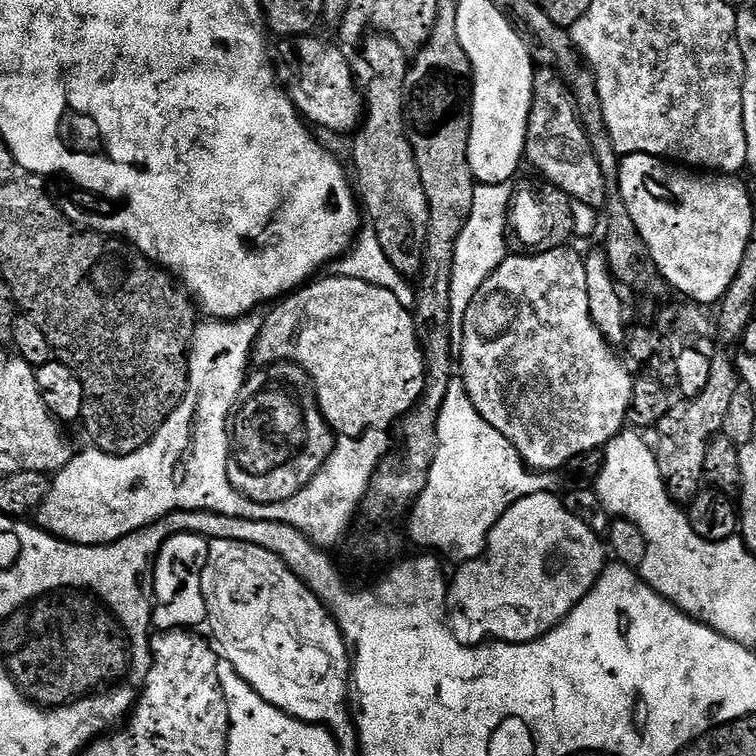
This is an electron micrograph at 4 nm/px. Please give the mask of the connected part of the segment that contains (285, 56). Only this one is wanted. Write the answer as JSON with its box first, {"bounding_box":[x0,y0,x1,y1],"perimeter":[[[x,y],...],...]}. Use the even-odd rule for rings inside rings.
{"bounding_box":[274,35,364,133],"perimeter":[[[319,35],[289,36],[279,41],[280,45],[274,48],[274,64],[278,69],[278,79],[284,85],[294,106],[300,111],[301,116],[309,125],[326,128],[330,132],[355,133],[360,126],[364,115],[364,97],[357,81],[354,79],[354,64],[348,56],[339,48],[339,43],[331,44],[328,40],[319,40]]]}

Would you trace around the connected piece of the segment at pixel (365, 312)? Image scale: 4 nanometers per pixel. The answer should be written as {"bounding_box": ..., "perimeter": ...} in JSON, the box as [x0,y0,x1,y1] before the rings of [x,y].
{"bounding_box":[255,274,424,437],"perimeter":[[[329,274],[325,280],[320,279],[313,279],[311,282],[297,288],[295,292],[288,293],[279,303],[267,309],[267,311],[269,310],[268,317],[266,315],[263,317],[260,333],[256,339],[255,363],[260,366],[267,366],[281,362],[291,362],[297,364],[299,368],[304,368],[308,379],[312,382],[316,400],[320,404],[320,413],[323,414],[324,421],[327,422],[328,427],[332,429],[337,437],[360,436],[372,428],[391,429],[392,423],[395,425],[415,404],[420,402],[424,392],[424,355],[420,349],[420,339],[416,333],[415,315],[409,308],[402,306],[402,302],[398,302],[398,298],[394,298],[394,294],[390,294],[390,290],[382,290],[382,286],[374,286],[370,282],[362,282],[358,278],[346,278],[335,274]]]}

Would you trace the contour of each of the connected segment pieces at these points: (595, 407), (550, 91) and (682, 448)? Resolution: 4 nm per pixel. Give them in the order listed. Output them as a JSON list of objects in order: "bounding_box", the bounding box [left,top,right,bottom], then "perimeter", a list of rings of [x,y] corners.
[{"bounding_box":[458,246,634,473],"perimeter":[[[565,246],[549,252],[512,254],[504,259],[498,270],[494,270],[494,274],[490,274],[490,278],[486,278],[486,282],[478,286],[478,294],[474,294],[474,302],[470,302],[464,315],[462,329],[464,341],[461,344],[459,341],[458,344],[458,368],[459,371],[460,368],[464,371],[462,379],[470,394],[470,402],[474,402],[474,410],[478,410],[478,414],[482,414],[482,418],[486,418],[486,422],[490,422],[490,426],[498,430],[498,434],[502,434],[516,447],[518,454],[529,468],[538,472],[555,473],[556,468],[570,463],[575,456],[580,456],[583,452],[592,452],[595,448],[596,451],[603,449],[604,445],[609,444],[618,433],[625,431],[628,424],[628,410],[631,406],[634,376],[628,373],[627,366],[612,353],[615,352],[613,345],[604,339],[602,331],[595,325],[590,314],[586,288],[585,257],[581,253],[571,252],[570,249],[571,247]]]},{"bounding_box":[524,66,606,210],"perimeter":[[[544,66],[537,71],[534,78],[534,94],[530,106],[530,118],[526,130],[526,150],[524,151],[527,163],[533,164],[541,172],[543,179],[553,184],[573,200],[582,202],[586,206],[600,210],[606,202],[606,178],[602,178],[602,166],[598,166],[598,158],[594,158],[594,150],[590,146],[590,138],[586,138],[586,130],[576,113],[567,85],[560,79],[559,72]]]},{"bounding_box":[654,355,742,506],"perimeter":[[[730,355],[712,356],[710,379],[706,381],[702,394],[680,398],[671,405],[669,411],[654,429],[654,451],[658,470],[662,472],[664,485],[669,495],[681,506],[691,504],[692,499],[700,492],[704,480],[703,463],[709,441],[721,435],[726,422],[726,410],[734,394],[741,391],[742,381],[736,370],[736,361]]]}]

